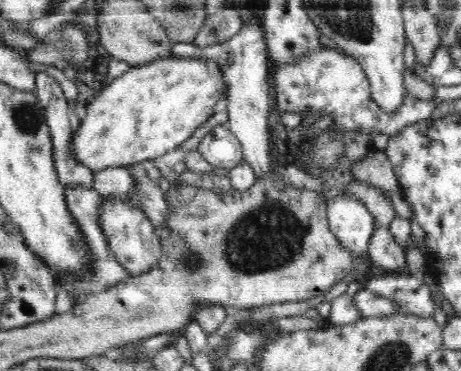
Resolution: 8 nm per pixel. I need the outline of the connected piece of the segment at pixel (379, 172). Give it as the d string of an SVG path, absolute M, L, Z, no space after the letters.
M374 149L370 154L366 154L366 158L358 160L350 171L355 180L360 180L361 183L367 183L388 194L395 210L395 216L409 221L410 218L415 218L414 207L410 206L404 198L394 167L385 151Z

